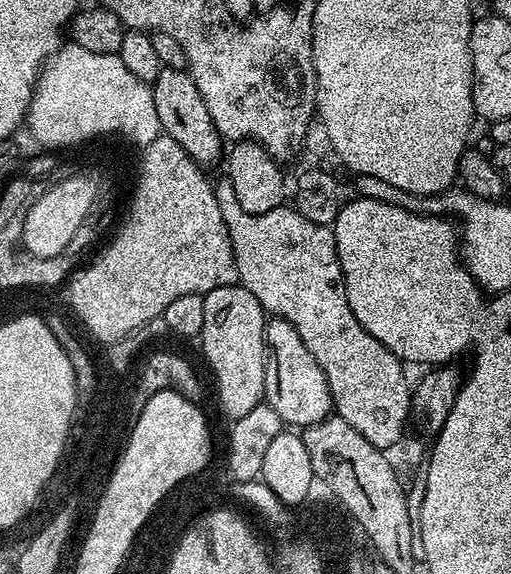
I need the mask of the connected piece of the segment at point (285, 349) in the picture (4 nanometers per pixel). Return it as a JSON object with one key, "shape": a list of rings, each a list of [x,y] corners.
{"shape":[[[269,318],[264,328],[264,346],[264,399],[278,413],[282,423],[292,429],[303,429],[329,418],[334,408],[326,373],[322,373],[310,349],[302,345],[298,329],[284,319]]]}

